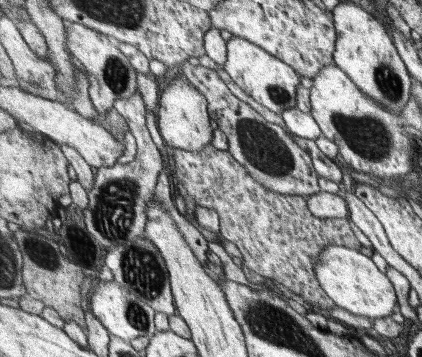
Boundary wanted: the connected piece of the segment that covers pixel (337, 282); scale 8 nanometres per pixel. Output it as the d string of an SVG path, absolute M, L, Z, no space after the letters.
M336 245L328 247L317 261L316 273L336 306L353 315L367 317L372 321L391 316L397 308L397 291L392 280L377 268L369 256L356 249Z

